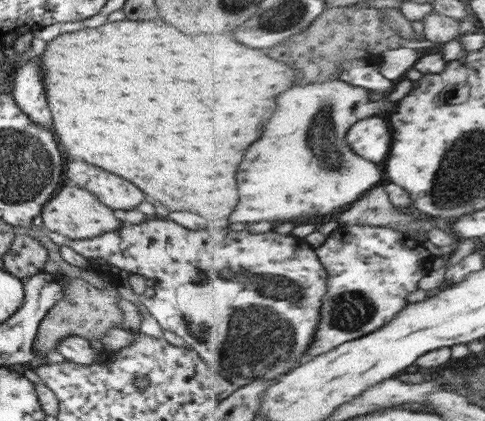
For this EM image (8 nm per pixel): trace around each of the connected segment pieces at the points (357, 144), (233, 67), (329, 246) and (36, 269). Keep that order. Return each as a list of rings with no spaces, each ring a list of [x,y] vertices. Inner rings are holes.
[[[387,115],[386,118],[374,116],[370,120],[362,120],[354,125],[350,129],[348,139],[361,157],[382,164],[389,158],[388,154],[394,144],[394,133]]]
[[[125,19],[120,22],[107,22],[98,28],[86,28],[86,30],[60,34],[46,43],[43,54],[39,56],[39,63],[42,76],[44,76],[48,106],[54,118],[54,134],[60,138],[58,142],[70,156],[130,180],[147,197],[154,196],[156,200],[166,204],[171,212],[194,211],[202,215],[202,218],[220,224],[230,224],[228,218],[232,218],[234,210],[238,210],[242,202],[242,192],[236,180],[240,164],[244,162],[248,148],[262,138],[264,126],[268,124],[268,120],[276,114],[276,106],[278,106],[276,98],[282,92],[296,86],[297,72],[297,69],[291,65],[288,66],[288,63],[270,58],[264,50],[244,46],[238,40],[232,40],[226,36],[188,36],[158,20],[156,22],[132,22],[132,20]],[[186,56],[198,58],[198,66],[192,66],[190,60],[186,62]]]
[[[346,225],[329,236],[328,241],[317,247],[319,257],[330,273],[329,293],[324,298],[323,319],[315,334],[316,341],[307,350],[303,359],[299,360],[301,365],[347,342],[368,336],[392,322],[412,303],[408,301],[408,296],[420,288],[420,282],[426,276],[430,276],[430,272],[435,268],[436,256],[425,243],[394,228]]]
[[[17,231],[10,248],[1,256],[3,269],[25,280],[40,273],[48,262],[48,250],[24,231]]]

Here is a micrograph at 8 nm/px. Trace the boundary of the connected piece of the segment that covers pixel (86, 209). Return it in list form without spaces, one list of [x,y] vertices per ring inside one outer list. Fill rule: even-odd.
[[[67,185],[42,207],[41,216],[44,221],[42,229],[48,229],[49,232],[57,233],[67,240],[94,238],[104,232],[114,232],[125,225],[125,222],[116,215],[117,213],[102,204],[102,201],[91,192],[78,186]]]

